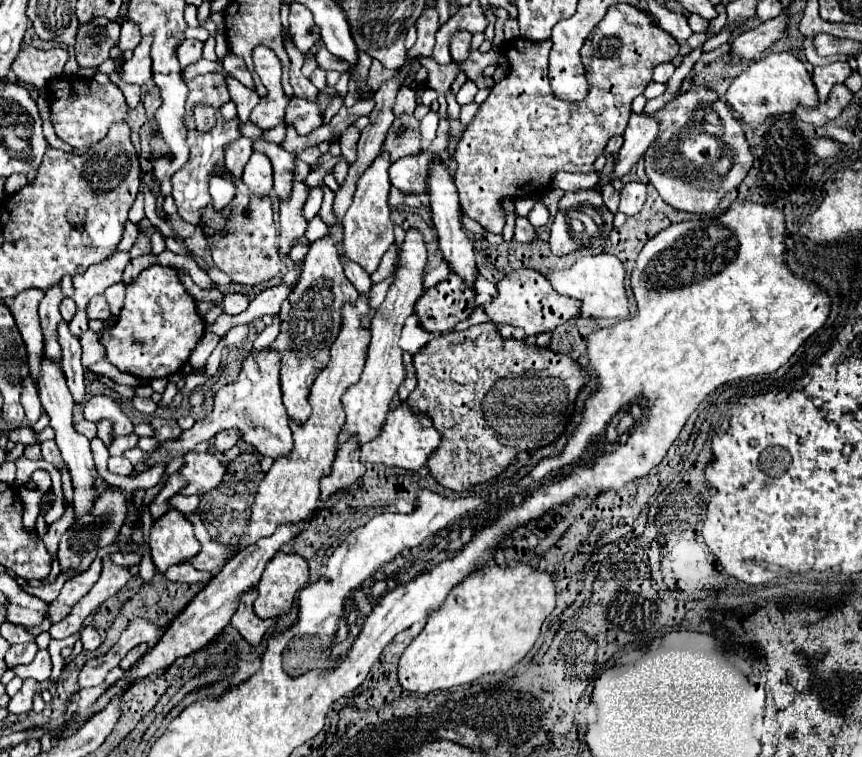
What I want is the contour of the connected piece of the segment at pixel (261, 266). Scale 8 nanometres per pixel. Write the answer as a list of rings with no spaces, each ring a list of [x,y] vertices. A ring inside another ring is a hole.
[[[225,170],[219,178],[233,182],[237,192],[223,210],[215,210],[213,202],[203,208],[199,224],[207,238],[207,246],[211,250],[213,262],[229,278],[233,278],[233,282],[241,282],[247,286],[265,284],[271,278],[275,278],[281,268],[281,260],[277,254],[277,228],[273,224],[271,198],[253,196],[247,190],[247,186],[243,186],[243,182],[237,180],[229,170]]]

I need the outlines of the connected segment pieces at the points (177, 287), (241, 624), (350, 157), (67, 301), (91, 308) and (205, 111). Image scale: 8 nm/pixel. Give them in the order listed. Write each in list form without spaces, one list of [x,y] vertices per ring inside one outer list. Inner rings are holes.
[[[153,264],[127,284],[125,306],[117,324],[101,338],[101,344],[107,348],[107,360],[121,372],[153,380],[177,374],[203,334],[205,322],[199,318],[195,300],[183,288],[177,270]]]
[[[255,588],[247,590],[239,598],[239,610],[231,616],[231,626],[239,630],[239,634],[251,644],[257,646],[263,638],[263,634],[269,630],[273,620],[263,620],[255,616],[253,612],[253,598],[255,598]]]
[[[351,124],[345,132],[343,132],[343,156],[347,158],[349,164],[355,162],[355,150],[357,150],[357,140],[359,140],[359,130],[355,128],[355,124]]]
[[[63,298],[63,302],[59,304],[59,312],[61,312],[65,322],[69,322],[75,316],[75,310],[77,310],[77,306],[75,306],[75,302],[71,298]]]
[[[95,296],[91,298],[89,306],[87,306],[87,320],[95,320],[95,318],[109,318],[109,306],[105,302],[103,296]]]
[[[195,106],[193,118],[195,118],[195,126],[199,126],[199,130],[203,130],[203,126],[215,124],[215,110],[211,110],[209,106]]]

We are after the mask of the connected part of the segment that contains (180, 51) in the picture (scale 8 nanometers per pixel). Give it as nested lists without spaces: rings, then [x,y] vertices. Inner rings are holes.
[[[193,38],[183,40],[181,46],[177,48],[177,56],[179,56],[181,66],[187,66],[187,64],[197,62],[201,58],[201,50],[203,50],[203,42],[193,40]]]

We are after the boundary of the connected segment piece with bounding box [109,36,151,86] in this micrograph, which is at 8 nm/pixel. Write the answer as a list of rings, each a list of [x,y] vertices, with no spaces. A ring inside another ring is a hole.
[[[147,36],[139,42],[139,46],[133,50],[133,56],[123,62],[121,72],[115,72],[109,76],[111,82],[115,82],[115,84],[137,84],[137,86],[147,84],[151,80],[149,48],[151,48],[151,36]]]

